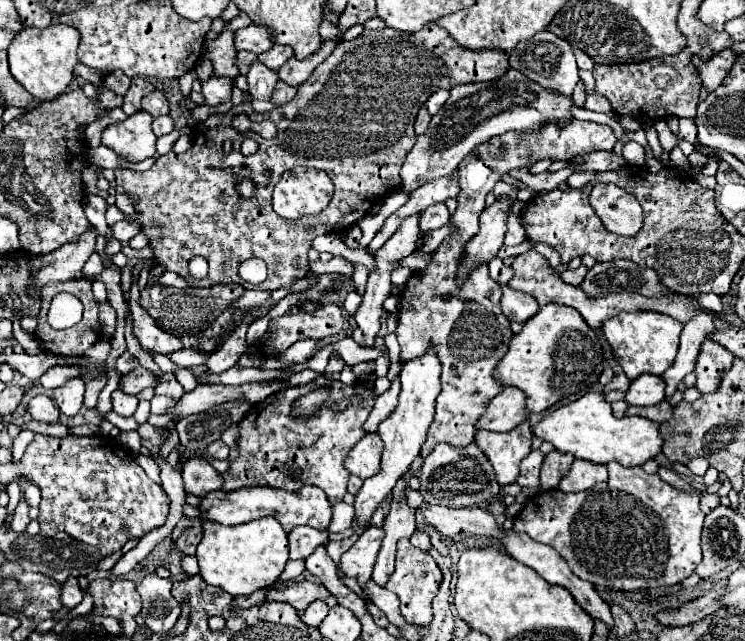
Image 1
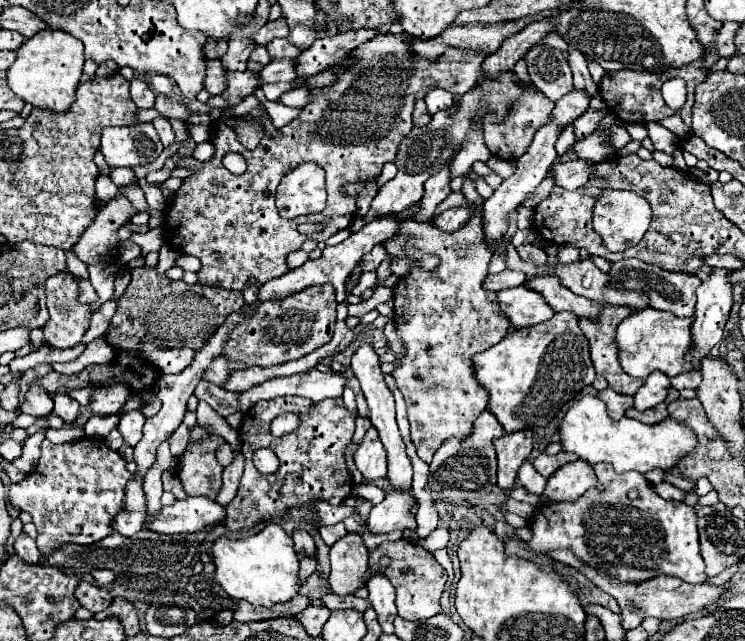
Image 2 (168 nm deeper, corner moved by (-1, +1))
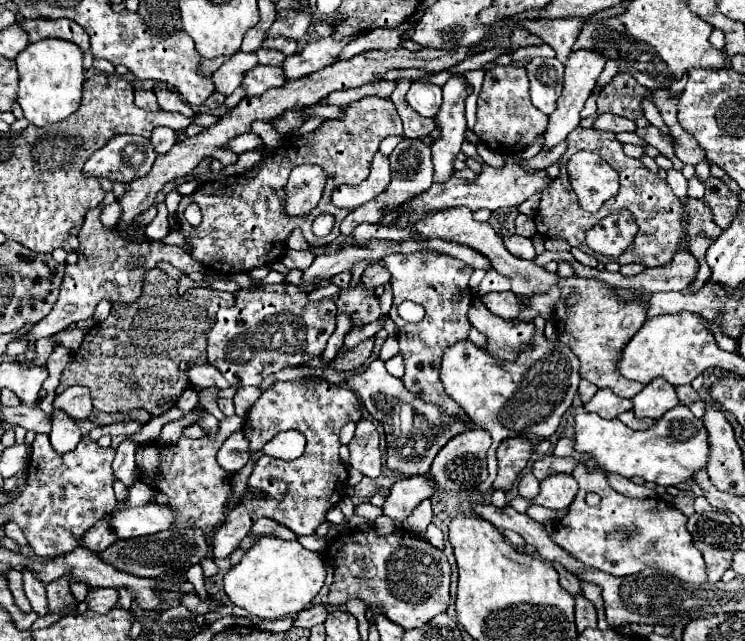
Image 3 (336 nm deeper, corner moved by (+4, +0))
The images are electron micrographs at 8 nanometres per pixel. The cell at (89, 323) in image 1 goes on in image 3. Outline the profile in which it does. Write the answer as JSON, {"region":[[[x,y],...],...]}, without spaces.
{"region":[[[74,327],[74,329],[64,329],[64,331],[56,333],[52,339],[54,339],[56,343],[60,343],[62,347],[68,347],[68,349],[76,351],[76,347],[80,347],[80,343],[82,343],[82,339],[84,339],[84,333],[82,333],[78,327]]]}

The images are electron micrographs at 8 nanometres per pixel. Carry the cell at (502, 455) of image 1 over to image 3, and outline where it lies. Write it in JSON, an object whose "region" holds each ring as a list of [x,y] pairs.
{"region":[[[510,437],[500,443],[496,449],[498,475],[494,479],[494,489],[512,489],[518,473],[526,467],[532,455],[532,445],[526,437]]]}

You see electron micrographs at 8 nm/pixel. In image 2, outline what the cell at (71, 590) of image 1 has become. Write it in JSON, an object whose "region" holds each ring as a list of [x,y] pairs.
{"region":[[[81,582],[77,586],[75,594],[77,594],[77,600],[81,602],[81,606],[87,608],[87,610],[91,610],[93,614],[105,610],[113,602],[113,594],[109,590],[93,586],[91,582]]]}

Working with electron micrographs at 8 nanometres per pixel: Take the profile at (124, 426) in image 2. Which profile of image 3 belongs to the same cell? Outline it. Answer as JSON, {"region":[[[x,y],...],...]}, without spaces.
{"region":[[[124,439],[118,449],[116,449],[116,457],[114,457],[114,473],[116,473],[116,479],[120,479],[126,487],[128,483],[132,483],[132,471],[136,467],[136,447],[138,443],[132,441],[132,439]]]}

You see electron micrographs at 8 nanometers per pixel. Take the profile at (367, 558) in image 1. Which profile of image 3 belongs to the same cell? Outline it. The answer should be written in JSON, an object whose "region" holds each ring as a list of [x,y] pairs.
{"region":[[[428,475],[400,479],[390,487],[390,495],[382,505],[382,513],[398,523],[402,523],[414,507],[422,501],[432,497],[432,481]]]}

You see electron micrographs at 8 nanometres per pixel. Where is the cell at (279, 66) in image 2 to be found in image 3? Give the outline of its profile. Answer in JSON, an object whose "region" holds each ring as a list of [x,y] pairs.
{"region":[[[324,37],[318,41],[312,41],[304,47],[304,51],[286,57],[280,69],[284,71],[286,79],[300,79],[304,75],[316,73],[322,67],[334,63],[334,59],[340,55],[346,41],[334,41],[332,37]]]}

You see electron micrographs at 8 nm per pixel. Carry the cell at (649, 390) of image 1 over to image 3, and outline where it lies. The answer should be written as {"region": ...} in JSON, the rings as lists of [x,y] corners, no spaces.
{"region":[[[658,377],[650,381],[634,399],[634,415],[636,417],[650,417],[650,419],[660,419],[666,411],[676,407],[680,401],[676,397],[676,391],[666,379]]]}

